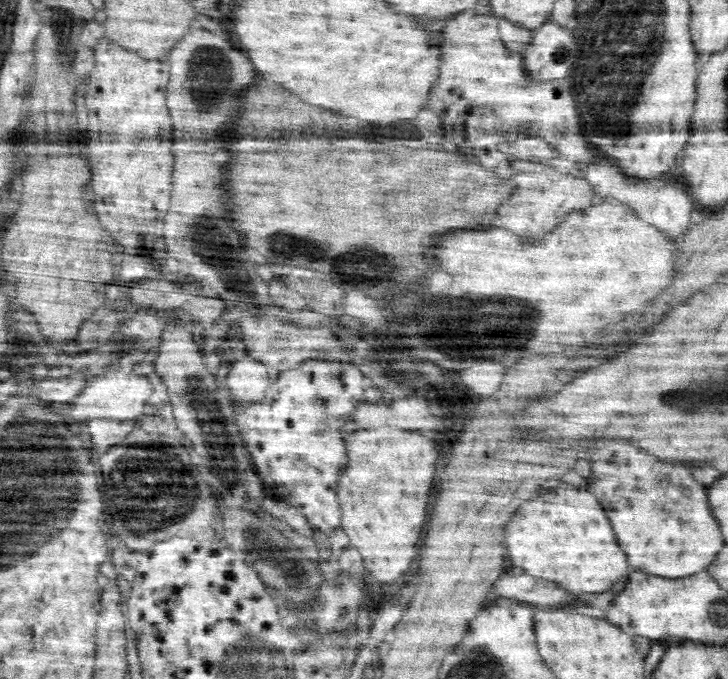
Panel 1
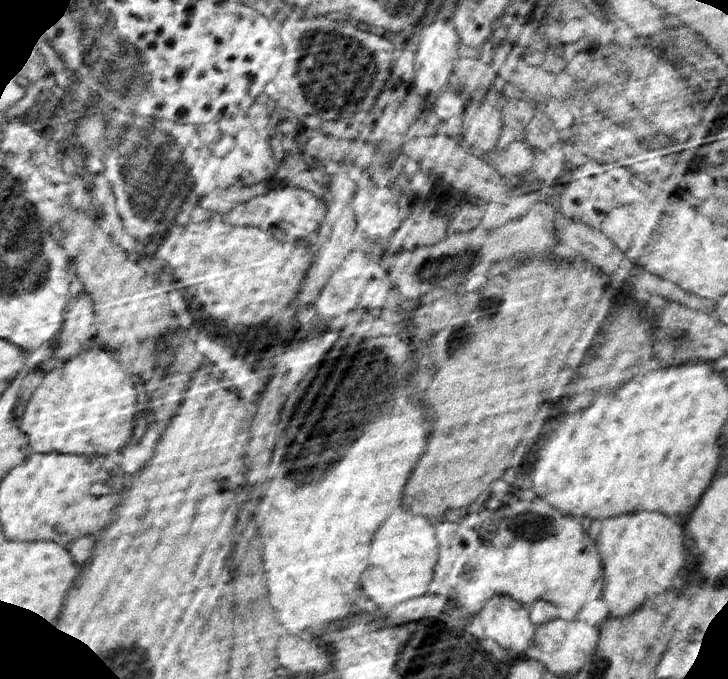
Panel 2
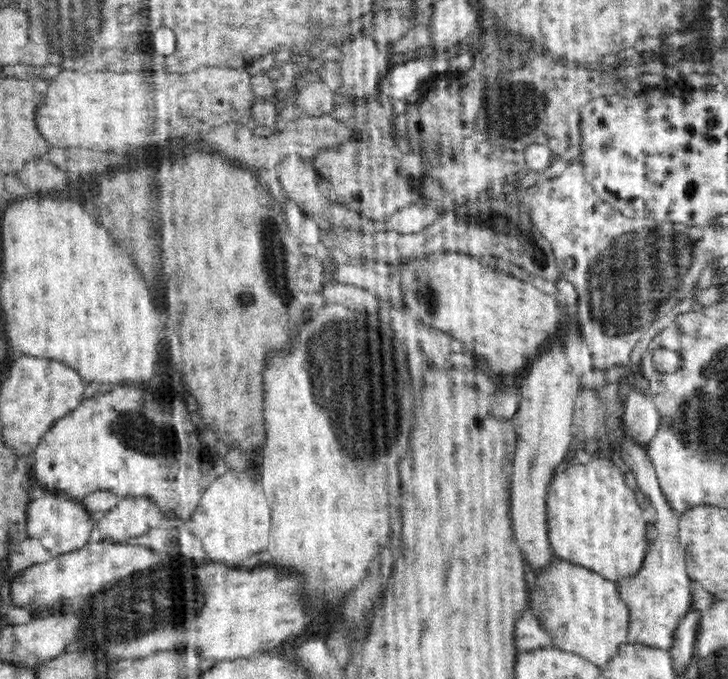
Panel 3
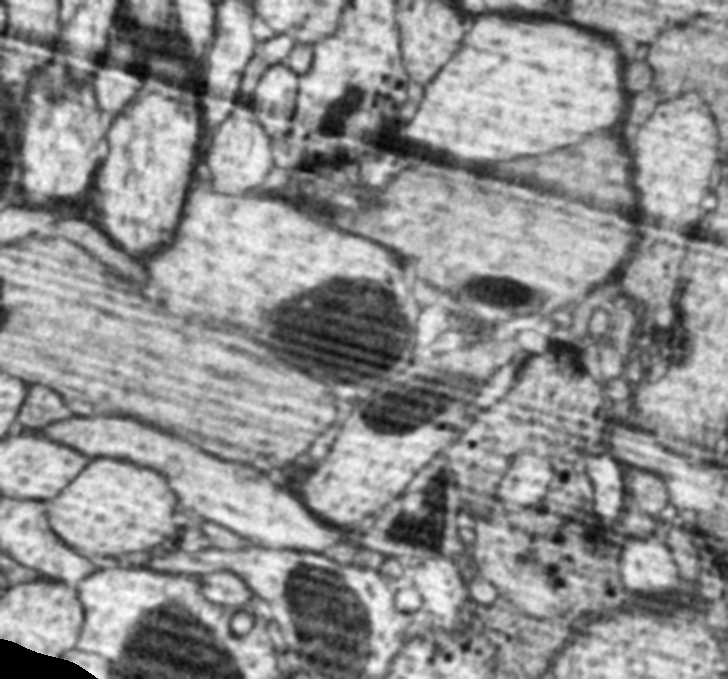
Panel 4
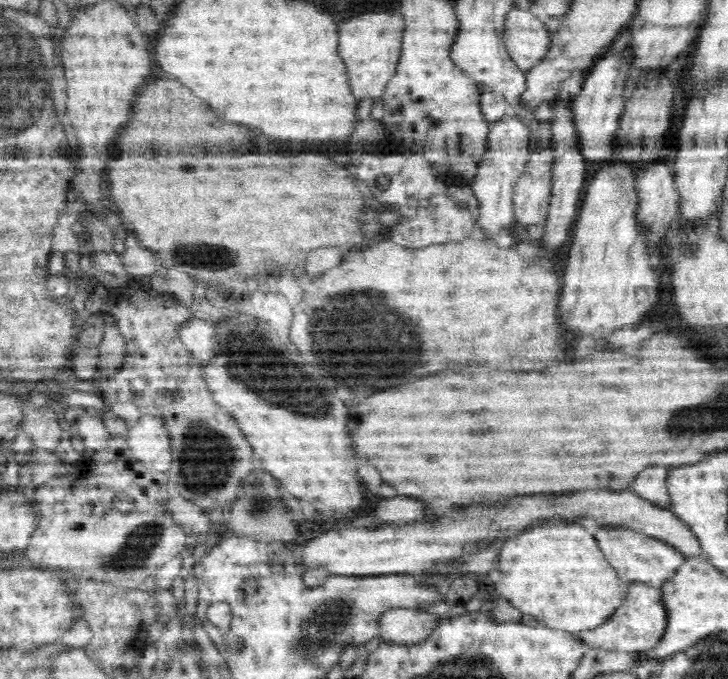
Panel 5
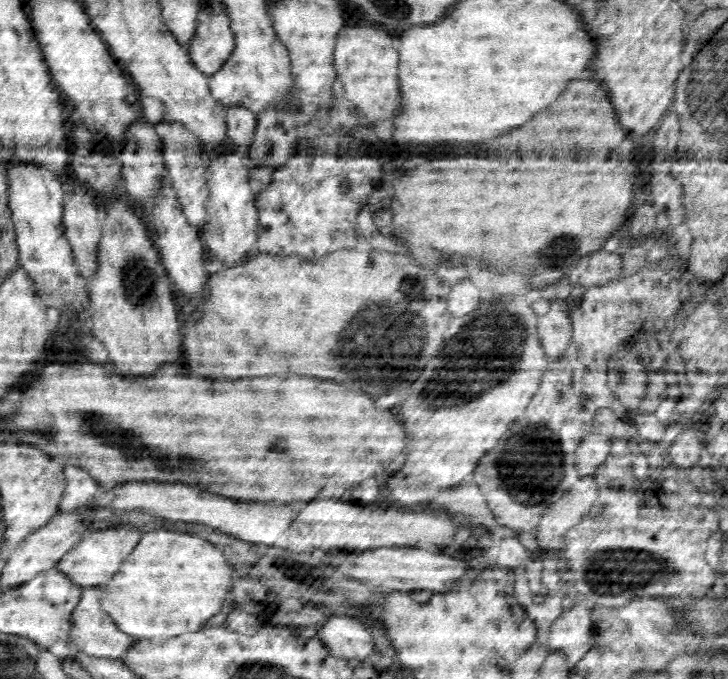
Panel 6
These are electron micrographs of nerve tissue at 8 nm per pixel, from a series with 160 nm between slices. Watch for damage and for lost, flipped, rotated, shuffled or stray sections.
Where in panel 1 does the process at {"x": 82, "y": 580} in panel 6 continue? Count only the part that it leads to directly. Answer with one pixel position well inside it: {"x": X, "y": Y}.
{"x": 664, "y": 520}

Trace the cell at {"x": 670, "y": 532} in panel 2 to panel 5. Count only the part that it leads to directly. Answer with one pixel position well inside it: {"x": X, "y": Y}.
{"x": 372, "y": 44}

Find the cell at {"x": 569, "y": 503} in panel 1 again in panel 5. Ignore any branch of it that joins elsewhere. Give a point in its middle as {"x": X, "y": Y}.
{"x": 557, "y": 573}

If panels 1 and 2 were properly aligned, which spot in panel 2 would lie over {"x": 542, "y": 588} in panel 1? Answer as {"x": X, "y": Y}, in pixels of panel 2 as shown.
{"x": 60, "y": 369}

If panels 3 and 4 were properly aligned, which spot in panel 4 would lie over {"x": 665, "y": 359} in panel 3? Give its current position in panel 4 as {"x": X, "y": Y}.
{"x": 244, "y": 618}

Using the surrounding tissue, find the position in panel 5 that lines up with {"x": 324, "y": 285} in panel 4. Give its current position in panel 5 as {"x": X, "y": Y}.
{"x": 416, "y": 297}

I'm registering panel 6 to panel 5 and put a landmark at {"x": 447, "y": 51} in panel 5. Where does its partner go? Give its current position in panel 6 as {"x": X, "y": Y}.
{"x": 280, "y": 51}

